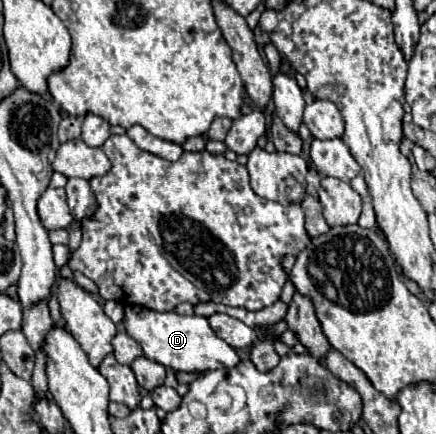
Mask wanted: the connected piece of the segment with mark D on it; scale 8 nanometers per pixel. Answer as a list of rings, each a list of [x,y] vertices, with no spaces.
[[[127,306],[125,332],[137,340],[149,360],[157,360],[165,368],[173,368],[177,372],[205,372],[215,368],[235,368],[241,360],[237,352],[221,340],[209,326],[203,316],[179,316],[173,312],[155,312],[141,306]]]

